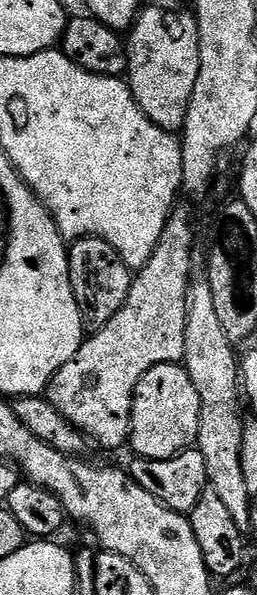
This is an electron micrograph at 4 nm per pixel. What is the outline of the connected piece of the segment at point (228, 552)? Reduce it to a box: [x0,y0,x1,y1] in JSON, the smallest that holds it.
[126,448,241,578]

